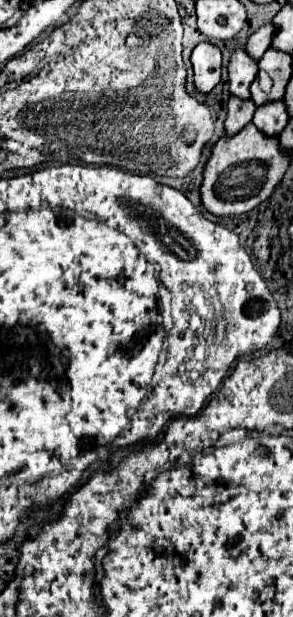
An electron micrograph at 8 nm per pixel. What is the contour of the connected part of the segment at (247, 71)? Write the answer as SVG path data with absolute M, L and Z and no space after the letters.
M237 49L229 61L229 91L235 97L249 99L249 85L257 77L257 61L253 61L243 49Z

